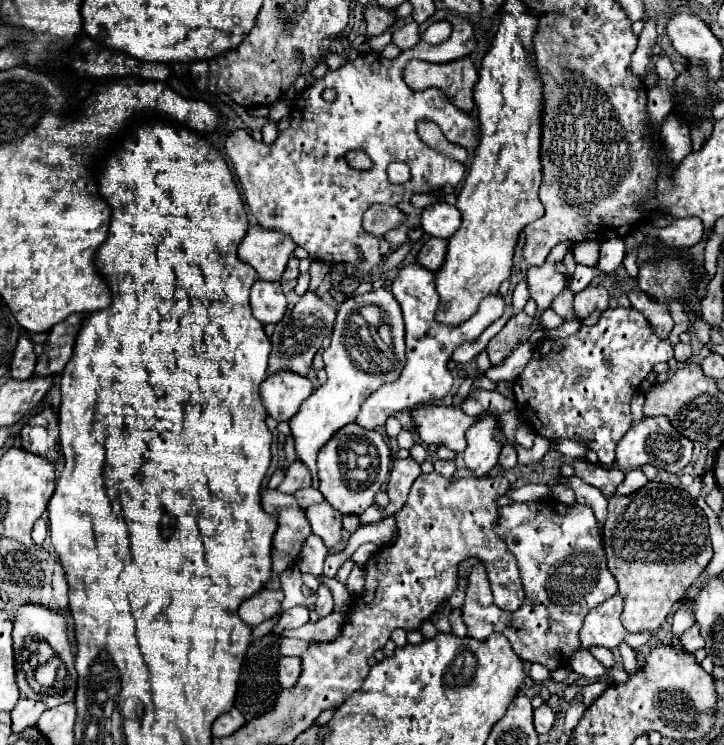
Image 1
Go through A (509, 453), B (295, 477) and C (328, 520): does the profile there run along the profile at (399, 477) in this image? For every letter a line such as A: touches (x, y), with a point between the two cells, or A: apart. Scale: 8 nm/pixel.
A: apart
B: apart
C: apart

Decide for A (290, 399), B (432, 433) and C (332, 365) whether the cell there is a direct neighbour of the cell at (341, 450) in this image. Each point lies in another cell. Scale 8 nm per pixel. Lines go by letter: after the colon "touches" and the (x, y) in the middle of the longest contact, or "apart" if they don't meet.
A: apart
B: apart
C: touches (321, 447)

